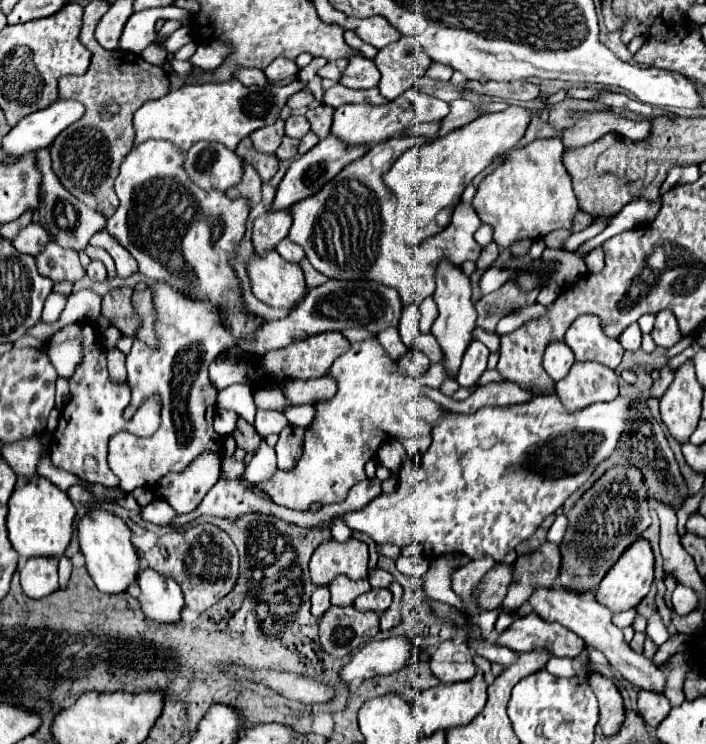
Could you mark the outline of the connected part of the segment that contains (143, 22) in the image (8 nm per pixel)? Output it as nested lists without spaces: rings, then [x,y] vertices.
[[[162,6],[162,8],[148,8],[140,12],[132,12],[128,18],[122,36],[120,36],[120,48],[126,52],[140,54],[148,44],[156,40],[156,20],[160,18],[184,18],[190,12],[178,6]]]

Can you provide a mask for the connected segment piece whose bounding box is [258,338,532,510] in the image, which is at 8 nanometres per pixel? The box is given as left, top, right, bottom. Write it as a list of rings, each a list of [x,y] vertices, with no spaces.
[[[372,338],[372,340],[364,340],[364,342],[354,342],[354,344],[350,346],[350,350],[348,350],[344,356],[340,356],[340,358],[336,358],[336,360],[334,360],[332,368],[328,370],[328,376],[336,380],[336,384],[338,384],[338,392],[336,392],[336,396],[334,396],[334,398],[330,398],[330,400],[320,400],[320,402],[316,402],[316,404],[314,404],[316,414],[314,414],[312,424],[304,428],[304,452],[302,452],[302,456],[300,456],[298,464],[296,464],[292,470],[288,470],[288,472],[280,472],[280,474],[276,472],[270,480],[266,480],[266,482],[258,484],[258,488],[262,488],[264,492],[268,492],[276,504],[286,506],[286,508],[292,508],[292,510],[308,510],[308,506],[310,506],[310,504],[314,504],[314,502],[318,502],[318,504],[334,504],[334,502],[342,502],[342,500],[348,496],[348,490],[350,490],[354,484],[358,484],[360,480],[364,480],[364,478],[366,478],[366,474],[364,474],[364,464],[366,464],[372,456],[376,456],[376,452],[378,452],[378,448],[382,446],[382,442],[386,442],[386,440],[390,440],[390,438],[406,440],[406,438],[416,436],[416,434],[430,434],[430,424],[428,424],[428,422],[418,420],[418,418],[412,418],[411,398],[414,398],[414,396],[416,396],[416,402],[418,402],[420,394],[426,394],[426,396],[430,396],[430,400],[438,402],[444,410],[454,410],[454,412],[460,412],[460,414],[464,414],[464,412],[466,412],[466,414],[472,414],[472,412],[476,412],[476,410],[478,410],[478,408],[482,408],[482,406],[512,406],[512,404],[518,404],[518,402],[528,402],[528,400],[532,398],[532,392],[522,390],[522,388],[520,388],[518,384],[514,384],[514,382],[502,380],[502,382],[490,382],[490,384],[486,384],[486,386],[478,386],[478,388],[472,392],[472,396],[468,396],[466,400],[454,400],[454,398],[450,398],[450,396],[442,394],[438,388],[428,388],[428,386],[422,386],[416,378],[412,378],[412,376],[404,374],[404,372],[400,370],[398,362],[396,362],[396,360],[392,360],[392,358],[386,354],[386,350],[378,344],[378,340],[376,340],[376,338]]]

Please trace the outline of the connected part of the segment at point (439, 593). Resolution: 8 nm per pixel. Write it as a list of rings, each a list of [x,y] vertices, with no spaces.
[[[446,554],[446,556],[438,556],[430,562],[430,568],[424,576],[424,594],[428,598],[446,602],[462,612],[466,612],[466,608],[458,602],[458,596],[452,592],[452,584],[450,578],[454,574],[454,570],[458,570],[460,566],[464,566],[466,562],[470,562],[470,558],[466,558],[464,554]]]

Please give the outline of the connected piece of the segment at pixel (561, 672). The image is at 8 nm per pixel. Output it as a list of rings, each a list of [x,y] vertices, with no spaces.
[[[550,658],[546,664],[546,670],[550,670],[550,674],[554,676],[564,676],[564,678],[572,678],[576,676],[576,664],[570,658]]]

